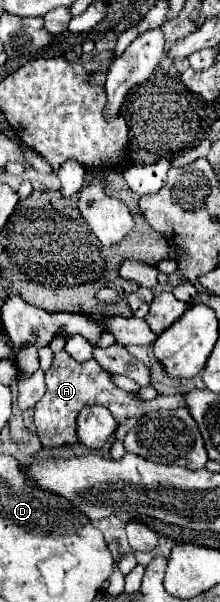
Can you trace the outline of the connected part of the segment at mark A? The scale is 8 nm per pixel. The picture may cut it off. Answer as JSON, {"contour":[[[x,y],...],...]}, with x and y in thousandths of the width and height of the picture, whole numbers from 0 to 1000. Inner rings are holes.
{"contour":[[[282,581],[282,585],[245,588],[245,601],[236,601],[227,615],[209,618],[209,654],[164,671],[164,684],[155,684],[155,704],[164,704],[164,718],[173,718],[191,741],[336,738],[345,734],[345,691],[382,674],[409,674],[409,671],[482,674],[518,688],[527,701],[564,701],[573,694],[645,691],[664,684],[718,681],[718,678],[845,674],[827,654],[718,658],[682,668],[636,668],[591,651],[527,645],[500,621],[473,618],[436,598],[400,598],[400,601],[364,605],[300,581]]]}

